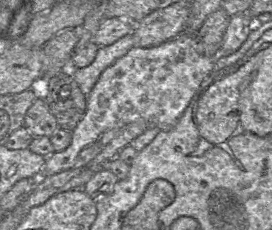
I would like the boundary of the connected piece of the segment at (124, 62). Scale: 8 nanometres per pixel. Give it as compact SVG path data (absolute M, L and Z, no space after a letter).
M181 33L155 47L132 47L123 57L106 68L86 96L86 112L71 132L70 145L46 158L39 177L73 168L81 150L97 142L108 130L135 122L145 122L160 130L172 129L205 78L214 70L215 58L197 51L196 34Z

